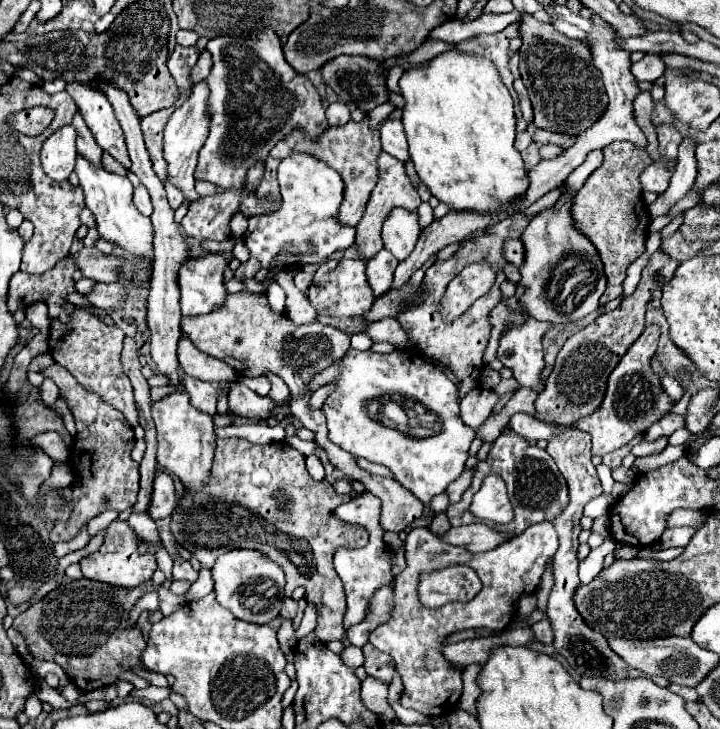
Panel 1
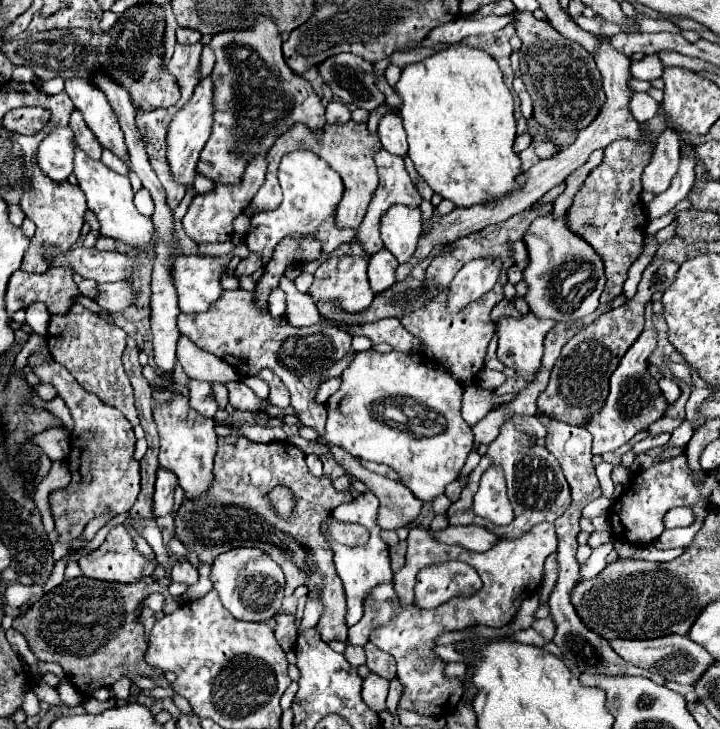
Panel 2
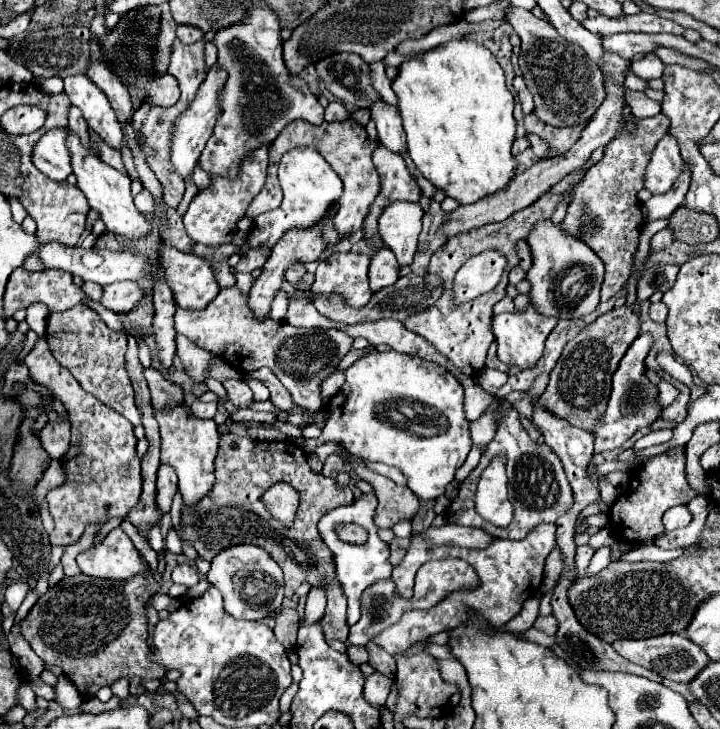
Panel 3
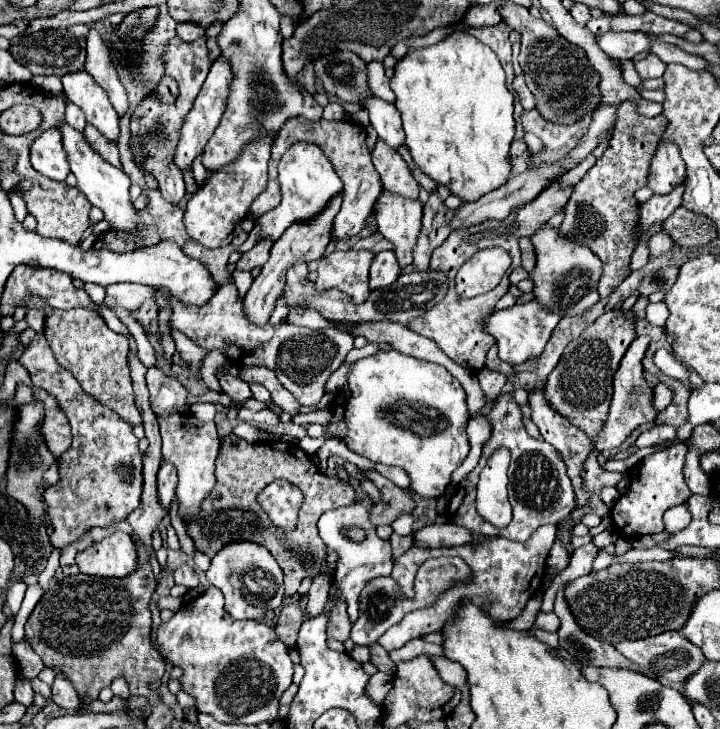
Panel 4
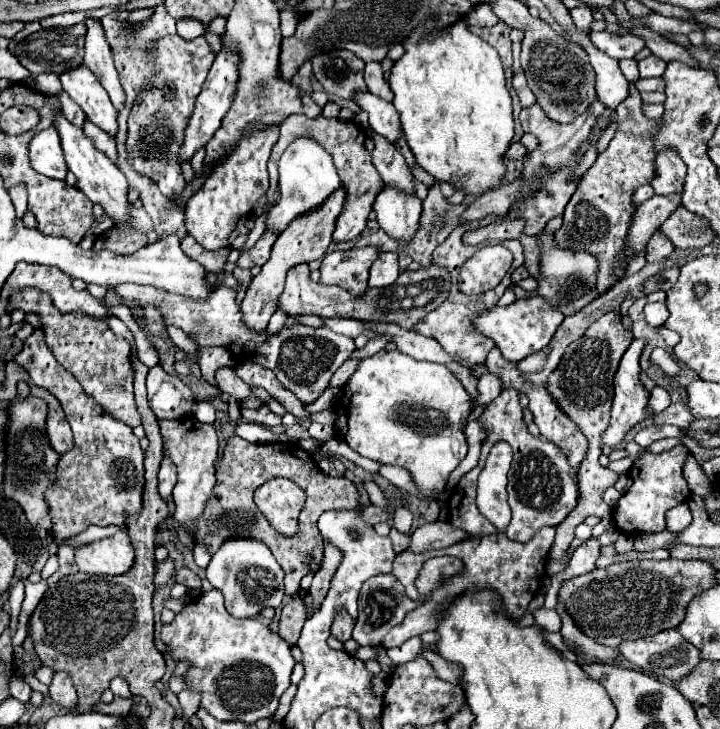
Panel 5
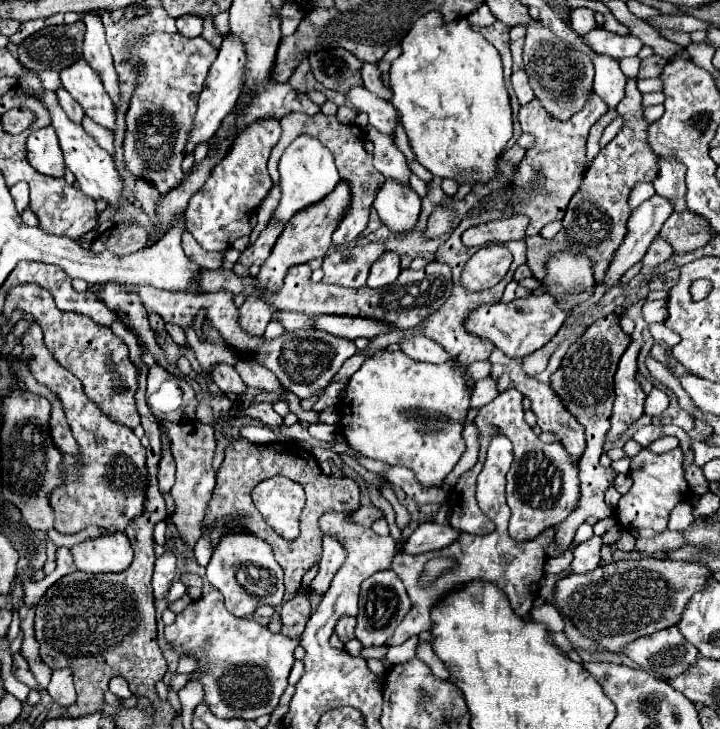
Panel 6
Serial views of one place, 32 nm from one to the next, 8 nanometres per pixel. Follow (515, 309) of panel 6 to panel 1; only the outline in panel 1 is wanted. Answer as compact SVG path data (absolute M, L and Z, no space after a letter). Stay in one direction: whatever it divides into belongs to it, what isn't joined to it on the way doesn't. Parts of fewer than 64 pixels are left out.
M528 316L524 324L508 324L502 332L498 360L514 372L520 386L540 388L540 372L544 368L542 336L550 326Z

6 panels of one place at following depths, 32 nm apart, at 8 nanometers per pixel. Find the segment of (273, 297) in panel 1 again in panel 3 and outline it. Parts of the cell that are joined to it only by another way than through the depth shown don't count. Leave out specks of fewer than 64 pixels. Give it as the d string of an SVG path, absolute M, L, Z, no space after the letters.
M278 292L276 298L274 298L274 304L272 304L270 318L272 318L272 320L284 320L286 310L288 310L288 298L286 298L286 292Z

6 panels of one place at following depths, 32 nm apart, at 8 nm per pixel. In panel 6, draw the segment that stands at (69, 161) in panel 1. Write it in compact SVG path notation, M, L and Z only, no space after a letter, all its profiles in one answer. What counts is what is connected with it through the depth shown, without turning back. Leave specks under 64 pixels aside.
M52 126L32 130L26 142L30 166L48 176L64 176L64 160L58 146L58 138Z

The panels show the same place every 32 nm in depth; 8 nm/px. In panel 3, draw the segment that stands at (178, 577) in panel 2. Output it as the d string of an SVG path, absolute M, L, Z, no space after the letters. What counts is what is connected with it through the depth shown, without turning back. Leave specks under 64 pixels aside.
M180 564L180 566L176 566L174 572L172 572L172 580L174 580L176 584L182 584L182 586L190 588L190 586L196 586L200 578L198 578L198 572L196 572L190 564Z

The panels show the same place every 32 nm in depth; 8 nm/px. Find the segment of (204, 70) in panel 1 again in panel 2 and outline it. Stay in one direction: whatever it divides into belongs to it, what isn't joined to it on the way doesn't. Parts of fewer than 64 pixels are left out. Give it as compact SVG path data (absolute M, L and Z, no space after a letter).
M206 44L204 46L204 50L202 50L202 76L206 78L210 72L212 72L212 68L214 68L214 52L212 52L212 48L210 48L210 44Z

